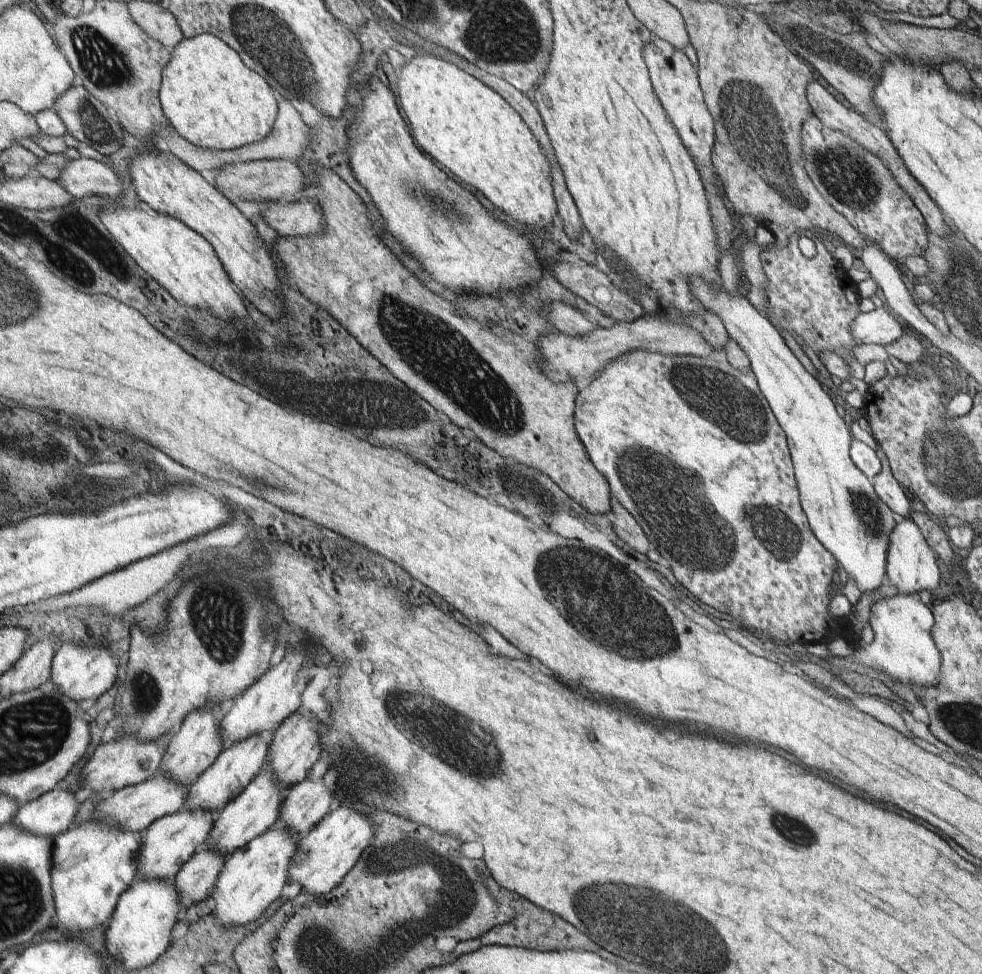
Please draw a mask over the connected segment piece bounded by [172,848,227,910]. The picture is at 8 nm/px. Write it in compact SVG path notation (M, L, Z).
M201 848L173 878L185 910L210 896L217 876L224 872L226 858L226 855Z

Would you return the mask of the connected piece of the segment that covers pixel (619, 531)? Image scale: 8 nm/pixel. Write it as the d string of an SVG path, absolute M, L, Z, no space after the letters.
M611 498L609 504L611 505L610 518L614 522L613 528L618 538L622 538L634 550L648 555L649 538L638 521L626 510L625 506L619 503L618 499Z

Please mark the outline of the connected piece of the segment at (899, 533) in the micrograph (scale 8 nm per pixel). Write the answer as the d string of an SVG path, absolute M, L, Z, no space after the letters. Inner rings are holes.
M897 518L889 536L887 575L892 585L902 594L917 594L921 590L934 590L940 582L936 554L924 538L921 528L910 518Z

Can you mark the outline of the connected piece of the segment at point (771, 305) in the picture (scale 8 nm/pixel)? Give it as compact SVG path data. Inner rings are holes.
M800 231L789 238L787 248L776 249L776 246L774 246L771 250L762 250L760 258L766 278L768 278L767 307L770 311L771 323L780 331L787 330L792 336L793 332L796 332L818 356L819 352L832 351L838 353L841 357L854 358L852 349L857 342L851 333L851 322L861 313L859 304L863 293L858 292L858 290L862 286L852 281L852 278L844 270L841 263L834 259L833 255L826 249L826 246L809 231ZM800 234L805 234L814 240L817 248L814 257L807 258L798 249L797 242Z

